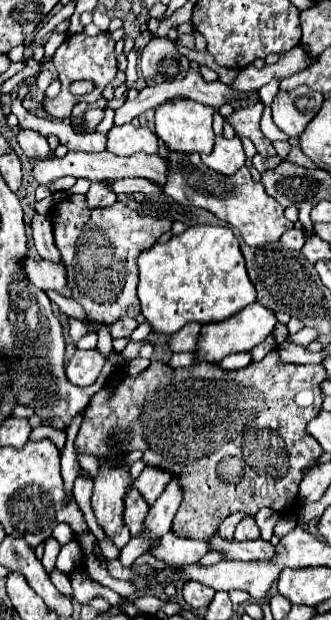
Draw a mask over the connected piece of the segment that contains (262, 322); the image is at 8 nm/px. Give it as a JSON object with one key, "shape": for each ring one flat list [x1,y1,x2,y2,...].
{"shape":[[257,302,245,306,245,310,237,312,237,316,231,316,229,320,213,322,213,324,203,324,199,340,197,340,197,348,195,348,195,356,197,356,195,362,219,364,229,354,249,352,253,346,257,346,259,342,263,342,271,334,275,324,277,324,275,314,269,312,267,308,261,308,261,304,257,304]]}

